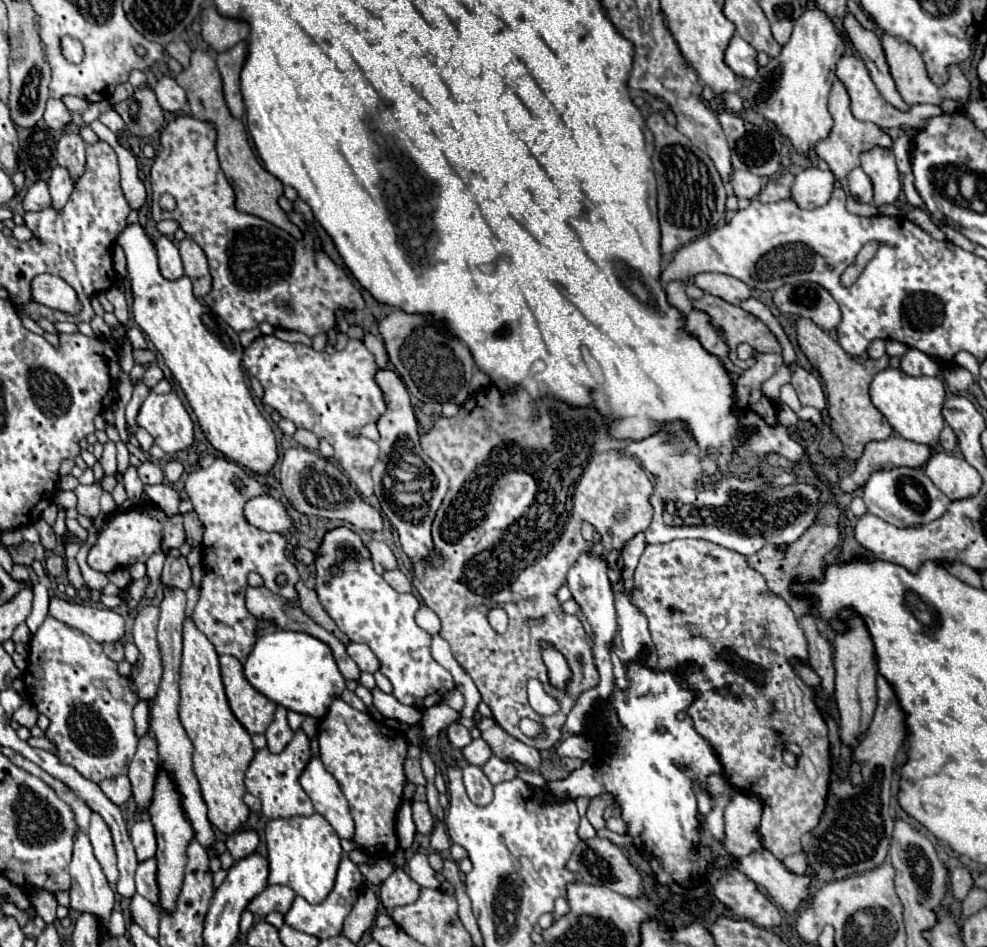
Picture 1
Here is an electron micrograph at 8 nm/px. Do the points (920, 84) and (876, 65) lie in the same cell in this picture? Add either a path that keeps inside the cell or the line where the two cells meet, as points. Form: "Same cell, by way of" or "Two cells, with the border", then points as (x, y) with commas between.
Two cells, with the border (881, 34), (880, 39), (887, 64), (889, 65), (889, 72), (895, 81), (897, 92), (909, 105)

